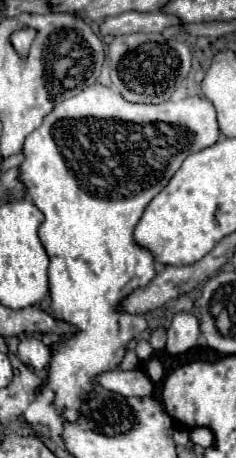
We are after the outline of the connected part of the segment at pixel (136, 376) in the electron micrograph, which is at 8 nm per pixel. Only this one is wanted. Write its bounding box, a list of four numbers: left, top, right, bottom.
[94,370,154,398]

